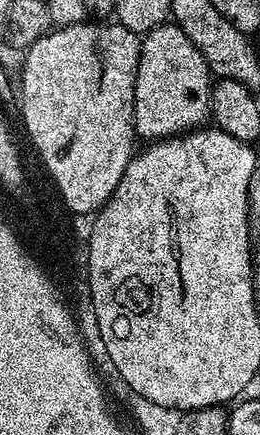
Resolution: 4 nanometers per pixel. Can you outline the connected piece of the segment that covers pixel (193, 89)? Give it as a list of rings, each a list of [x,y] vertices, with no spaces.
[[[174,23],[155,27],[141,37],[135,79],[133,132],[150,142],[176,137],[206,124],[211,113],[211,72],[203,55]]]

